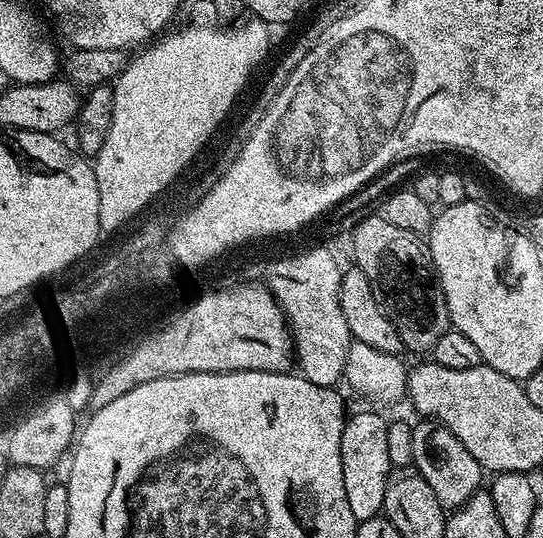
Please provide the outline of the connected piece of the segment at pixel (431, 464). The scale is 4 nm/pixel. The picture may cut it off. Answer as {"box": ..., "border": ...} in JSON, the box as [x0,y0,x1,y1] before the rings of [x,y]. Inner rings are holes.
{"box":[413,420,483,508],"border":[[[421,420],[413,427],[415,436],[415,456],[413,466],[431,484],[435,496],[439,496],[441,505],[446,508],[462,506],[473,494],[482,489],[483,471],[475,456],[463,448],[463,444],[447,427],[436,420]]]}

